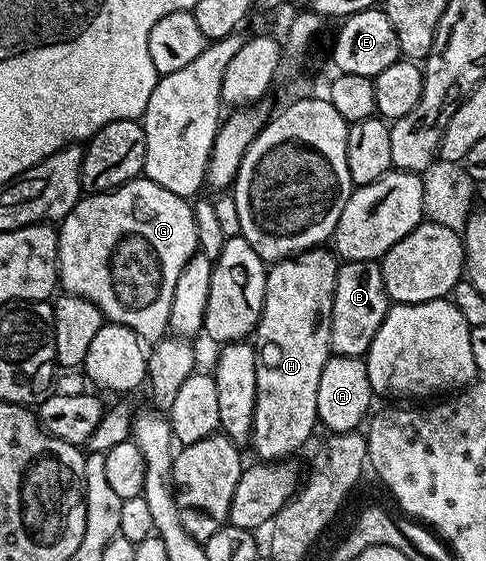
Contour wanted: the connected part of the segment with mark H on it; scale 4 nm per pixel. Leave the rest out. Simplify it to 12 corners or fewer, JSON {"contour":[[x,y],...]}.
{"contour":[[340,260],[273,261],[256,329],[259,461],[318,424]]}

